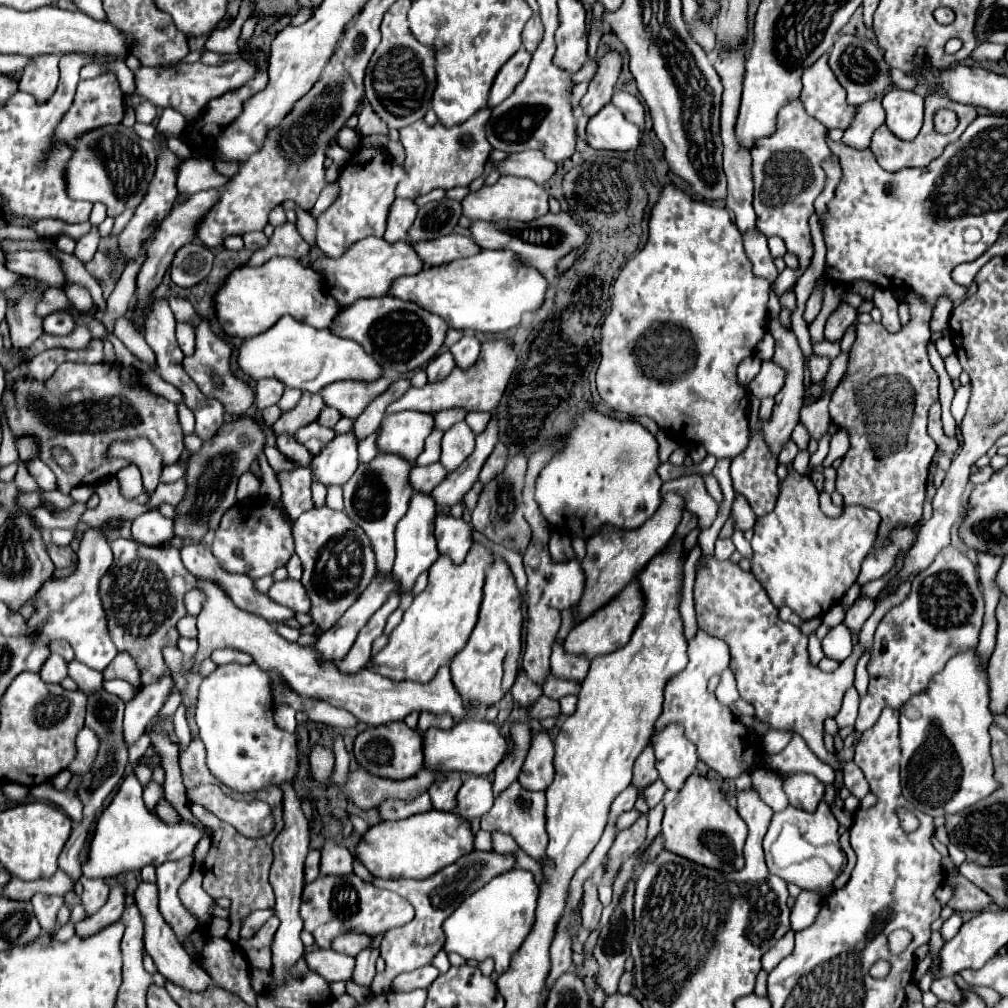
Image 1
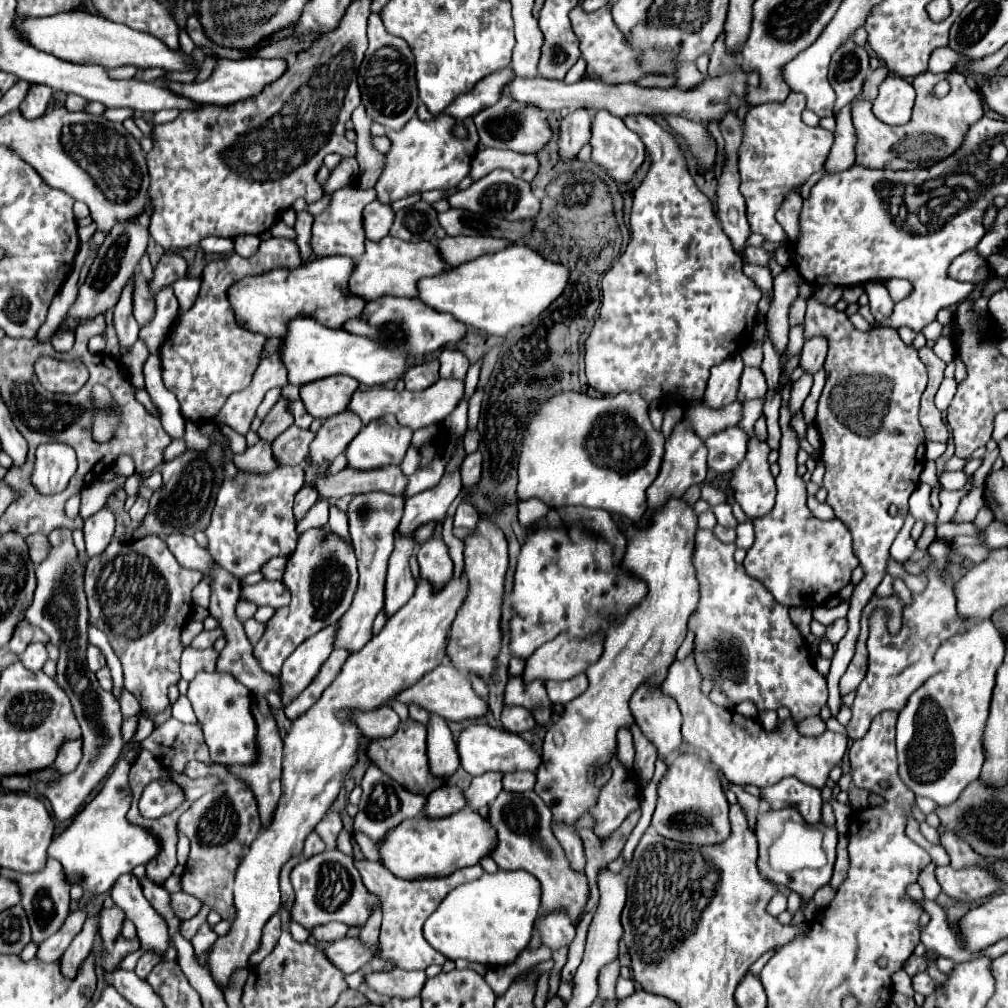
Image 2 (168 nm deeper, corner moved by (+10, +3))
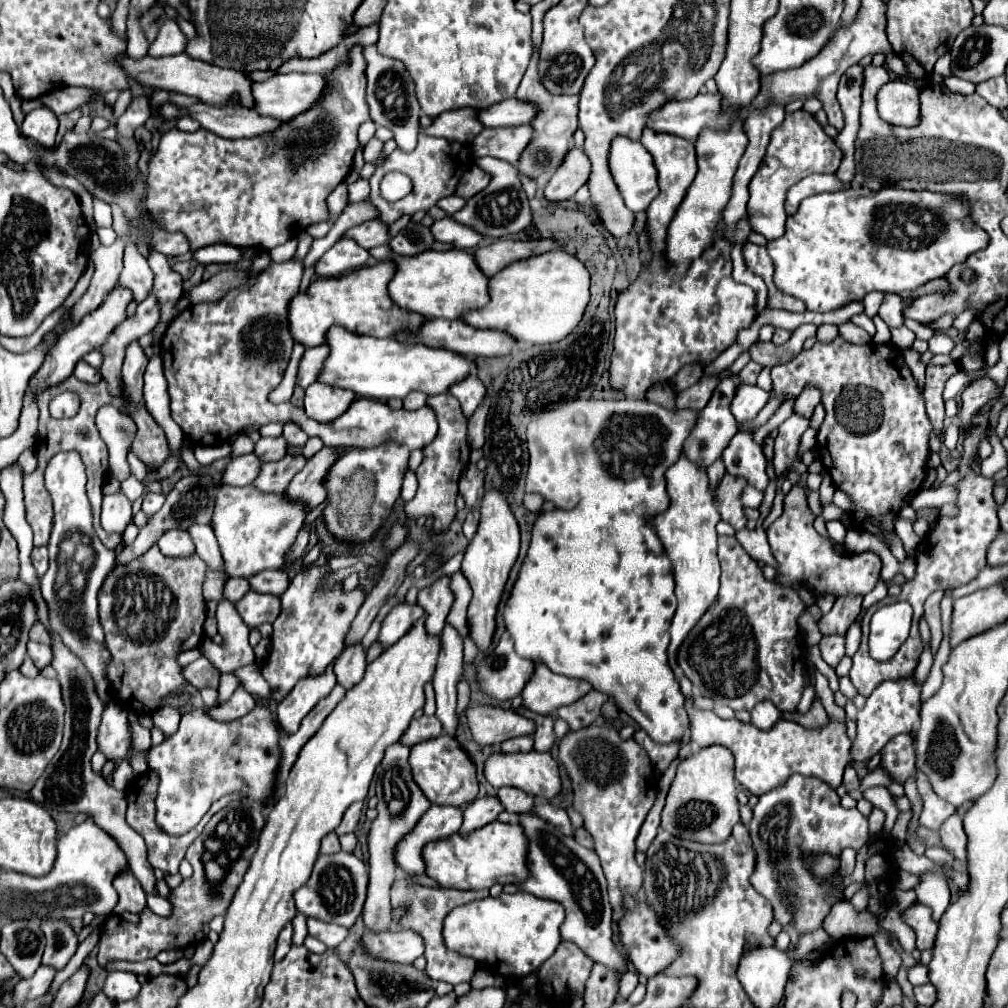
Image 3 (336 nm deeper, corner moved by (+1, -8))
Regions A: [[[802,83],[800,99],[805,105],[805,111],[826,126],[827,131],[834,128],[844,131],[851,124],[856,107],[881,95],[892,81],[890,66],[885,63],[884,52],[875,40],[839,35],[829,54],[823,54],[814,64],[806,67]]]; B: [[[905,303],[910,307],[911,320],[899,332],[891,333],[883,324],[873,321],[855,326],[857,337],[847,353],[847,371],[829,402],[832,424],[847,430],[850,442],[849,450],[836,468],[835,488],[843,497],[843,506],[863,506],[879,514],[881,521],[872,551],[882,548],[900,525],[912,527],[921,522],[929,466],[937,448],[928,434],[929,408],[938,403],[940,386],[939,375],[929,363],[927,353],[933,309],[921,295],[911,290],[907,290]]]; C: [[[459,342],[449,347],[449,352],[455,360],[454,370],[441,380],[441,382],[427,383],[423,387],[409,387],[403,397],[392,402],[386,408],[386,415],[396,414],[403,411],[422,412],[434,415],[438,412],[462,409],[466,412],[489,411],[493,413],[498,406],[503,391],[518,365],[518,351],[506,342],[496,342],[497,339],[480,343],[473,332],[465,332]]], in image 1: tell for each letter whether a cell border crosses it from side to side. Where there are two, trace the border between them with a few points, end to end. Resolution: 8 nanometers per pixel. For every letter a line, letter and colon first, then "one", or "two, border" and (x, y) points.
A: two, border (829, 54), (827, 56), (828, 65), (836, 80), (844, 89), (845, 99), (855, 107)
B: one
C: two, border (481, 343), (475, 361), (466, 369), (456, 368)

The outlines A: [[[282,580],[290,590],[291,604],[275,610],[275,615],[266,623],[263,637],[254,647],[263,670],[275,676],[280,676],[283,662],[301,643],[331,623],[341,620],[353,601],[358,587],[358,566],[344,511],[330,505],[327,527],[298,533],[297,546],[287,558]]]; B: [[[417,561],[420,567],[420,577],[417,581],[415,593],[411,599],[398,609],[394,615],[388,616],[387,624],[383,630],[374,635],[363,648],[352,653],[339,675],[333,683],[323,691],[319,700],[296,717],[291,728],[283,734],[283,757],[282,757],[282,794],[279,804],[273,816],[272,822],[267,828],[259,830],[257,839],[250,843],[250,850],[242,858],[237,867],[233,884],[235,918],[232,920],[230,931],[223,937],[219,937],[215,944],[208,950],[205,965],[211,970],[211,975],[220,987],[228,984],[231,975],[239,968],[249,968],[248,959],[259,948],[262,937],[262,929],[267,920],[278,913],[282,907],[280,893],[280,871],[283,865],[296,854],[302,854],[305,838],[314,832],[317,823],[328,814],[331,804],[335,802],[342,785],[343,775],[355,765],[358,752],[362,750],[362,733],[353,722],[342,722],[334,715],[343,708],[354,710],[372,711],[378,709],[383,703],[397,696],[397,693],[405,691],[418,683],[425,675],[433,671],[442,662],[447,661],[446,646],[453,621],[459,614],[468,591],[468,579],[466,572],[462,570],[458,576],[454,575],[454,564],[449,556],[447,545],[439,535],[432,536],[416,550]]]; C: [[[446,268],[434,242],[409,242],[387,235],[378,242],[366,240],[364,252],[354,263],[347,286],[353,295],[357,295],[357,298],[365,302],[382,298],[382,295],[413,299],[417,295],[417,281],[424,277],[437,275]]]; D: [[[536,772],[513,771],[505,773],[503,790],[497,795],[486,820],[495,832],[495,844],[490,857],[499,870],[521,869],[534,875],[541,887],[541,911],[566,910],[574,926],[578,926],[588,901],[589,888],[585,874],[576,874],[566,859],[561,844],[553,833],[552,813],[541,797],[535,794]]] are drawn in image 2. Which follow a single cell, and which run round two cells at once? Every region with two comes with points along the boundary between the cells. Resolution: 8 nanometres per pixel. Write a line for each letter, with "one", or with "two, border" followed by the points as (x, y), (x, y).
A: two, border (326, 527), (340, 534), (349, 542)
B: two, border (453, 575), (439, 587), (434, 586), (426, 578), (421, 578)
C: one
D: two, border (503, 790), (511, 790), (513, 792), (533, 790)

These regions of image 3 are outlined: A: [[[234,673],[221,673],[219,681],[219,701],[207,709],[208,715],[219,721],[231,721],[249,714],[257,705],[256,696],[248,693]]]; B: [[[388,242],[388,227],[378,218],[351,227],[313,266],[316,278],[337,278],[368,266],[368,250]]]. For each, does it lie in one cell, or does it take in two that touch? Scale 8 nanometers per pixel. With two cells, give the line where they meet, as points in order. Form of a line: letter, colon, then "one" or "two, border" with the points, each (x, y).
A: two, border (240, 682), (229, 698), (218, 703)
B: two, border (341, 238), (351, 238), (367, 250)

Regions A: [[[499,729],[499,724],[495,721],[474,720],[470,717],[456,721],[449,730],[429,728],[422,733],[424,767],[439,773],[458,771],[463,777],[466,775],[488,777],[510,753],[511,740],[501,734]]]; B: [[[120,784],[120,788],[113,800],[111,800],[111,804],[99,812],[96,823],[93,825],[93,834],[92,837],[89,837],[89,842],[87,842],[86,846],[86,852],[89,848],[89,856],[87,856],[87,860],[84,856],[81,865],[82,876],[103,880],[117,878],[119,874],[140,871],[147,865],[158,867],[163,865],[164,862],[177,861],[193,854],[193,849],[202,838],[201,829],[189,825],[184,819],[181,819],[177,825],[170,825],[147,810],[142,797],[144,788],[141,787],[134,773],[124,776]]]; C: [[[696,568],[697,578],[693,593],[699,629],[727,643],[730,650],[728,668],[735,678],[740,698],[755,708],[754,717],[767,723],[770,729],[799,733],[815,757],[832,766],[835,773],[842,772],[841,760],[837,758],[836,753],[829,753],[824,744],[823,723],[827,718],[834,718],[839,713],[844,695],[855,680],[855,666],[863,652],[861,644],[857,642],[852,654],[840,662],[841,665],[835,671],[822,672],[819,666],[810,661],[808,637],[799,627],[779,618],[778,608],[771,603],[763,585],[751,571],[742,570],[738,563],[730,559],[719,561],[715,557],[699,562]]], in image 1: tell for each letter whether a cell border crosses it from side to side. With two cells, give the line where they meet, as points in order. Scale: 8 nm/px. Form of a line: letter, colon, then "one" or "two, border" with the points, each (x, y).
A: one
B: one
C: one

